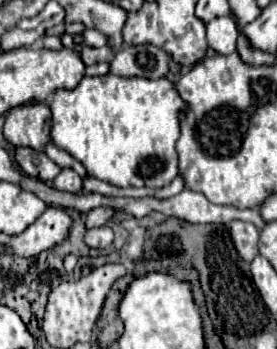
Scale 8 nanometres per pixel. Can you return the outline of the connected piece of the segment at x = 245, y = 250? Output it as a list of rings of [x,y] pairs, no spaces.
[[[238,220],[230,224],[230,238],[244,262],[252,262],[258,254],[258,234],[258,228],[250,222]]]

